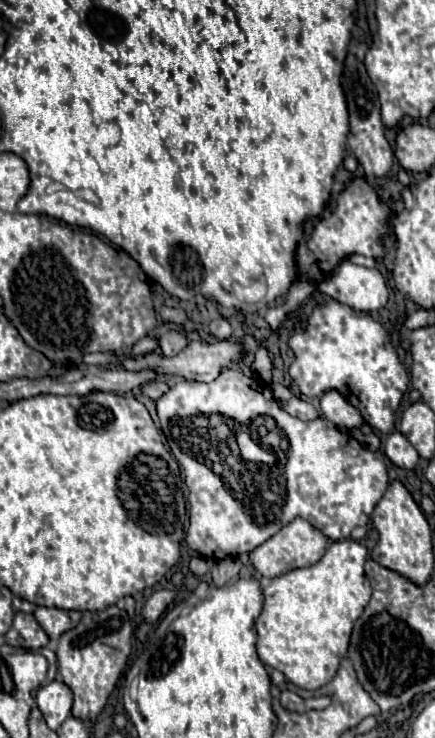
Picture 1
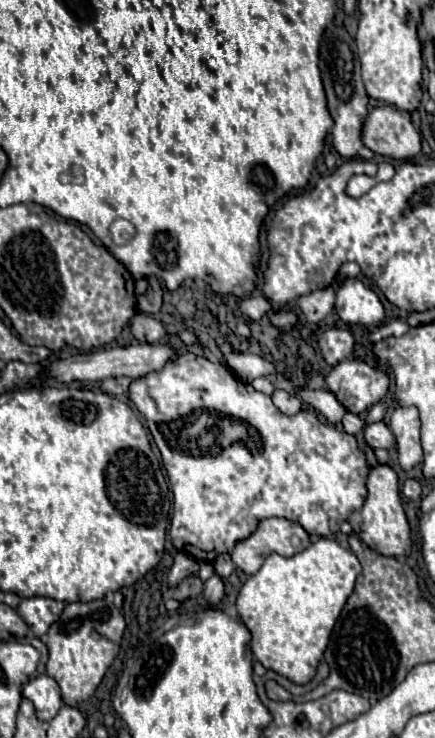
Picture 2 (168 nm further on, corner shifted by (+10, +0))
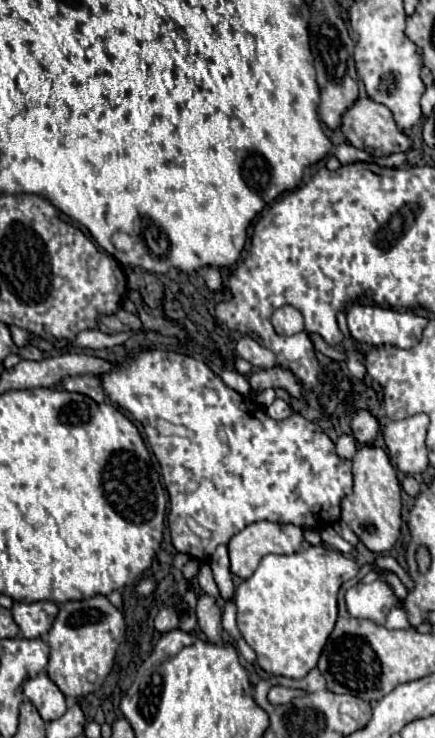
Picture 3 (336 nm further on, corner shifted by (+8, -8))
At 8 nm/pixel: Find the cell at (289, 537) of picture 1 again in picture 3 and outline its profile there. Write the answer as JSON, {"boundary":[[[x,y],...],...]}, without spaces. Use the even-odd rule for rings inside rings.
{"boundary":[[[258,521],[254,525],[248,525],[246,529],[242,529],[238,535],[234,535],[228,543],[228,553],[230,553],[230,571],[242,579],[250,577],[250,573],[254,573],[254,569],[258,567],[258,561],[262,561],[262,557],[276,553],[276,555],[290,555],[296,553],[304,543],[304,535],[302,529],[296,525],[280,525],[280,523],[272,523],[272,521]]]}

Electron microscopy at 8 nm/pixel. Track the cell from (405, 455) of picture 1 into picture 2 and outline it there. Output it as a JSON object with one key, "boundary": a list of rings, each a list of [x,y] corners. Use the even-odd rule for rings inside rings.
{"boundary":[[[376,421],[372,425],[368,425],[364,429],[364,441],[372,447],[372,449],[388,449],[394,447],[394,435],[392,431],[384,425],[384,421]]]}

